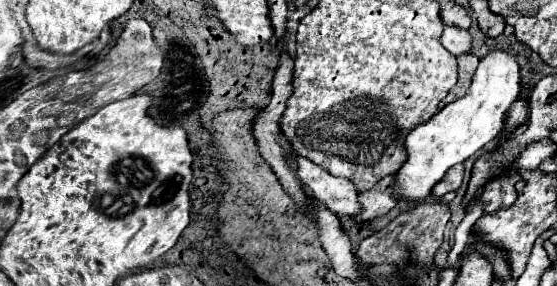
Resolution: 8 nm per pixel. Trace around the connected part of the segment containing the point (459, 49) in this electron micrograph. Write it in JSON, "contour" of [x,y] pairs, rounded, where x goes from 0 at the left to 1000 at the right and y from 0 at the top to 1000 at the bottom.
{"contour":[[[799,94],[795,129],[792,129],[792,150],[795,150],[795,164],[799,164],[810,192],[817,192],[817,199],[846,185],[846,122],[842,122],[835,101]]]}

